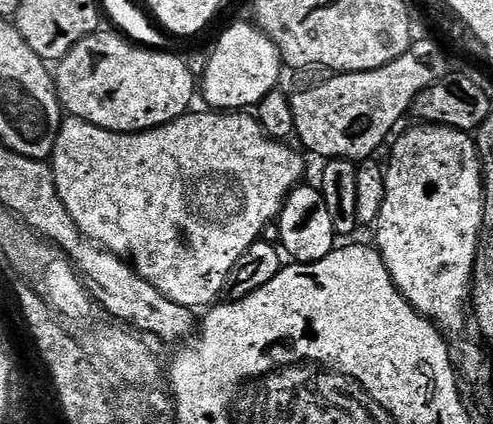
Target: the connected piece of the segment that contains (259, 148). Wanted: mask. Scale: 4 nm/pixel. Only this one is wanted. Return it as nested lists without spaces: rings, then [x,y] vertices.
[[[209,109],[202,112],[202,115],[186,113],[167,125],[150,131],[139,131],[132,135],[121,135],[117,131],[108,131],[86,123],[83,119],[69,117],[62,122],[61,132],[57,135],[57,144],[53,147],[51,156],[51,168],[54,181],[57,183],[58,195],[79,229],[101,247],[108,248],[116,255],[128,257],[138,274],[157,287],[171,302],[192,309],[205,306],[208,308],[218,298],[216,295],[220,296],[224,292],[225,285],[237,262],[245,256],[252,243],[258,242],[264,236],[261,234],[264,233],[265,226],[269,222],[272,224],[281,214],[286,199],[289,198],[290,192],[302,182],[301,174],[305,171],[305,163],[301,160],[302,152],[292,151],[288,147],[290,146],[288,142],[269,138],[252,114],[214,113]]]

